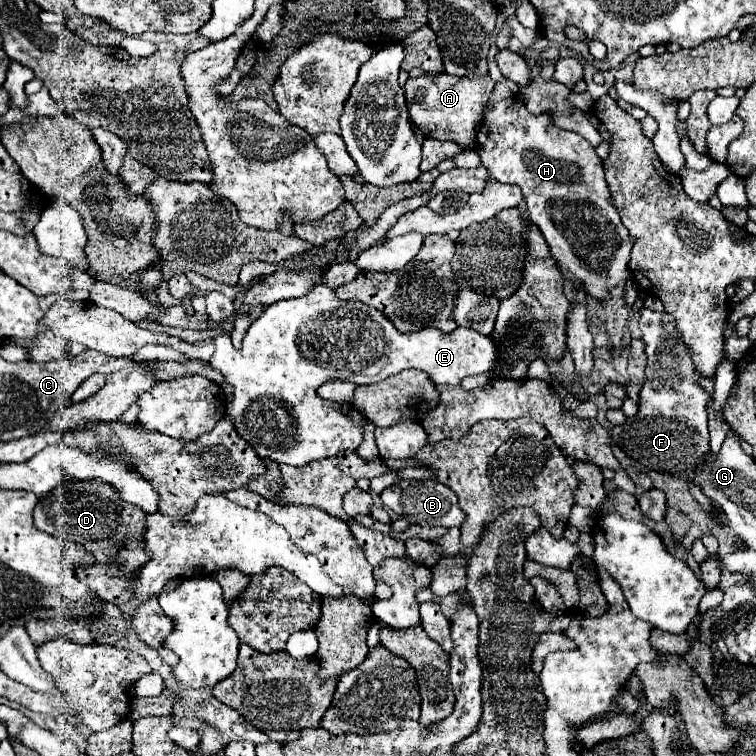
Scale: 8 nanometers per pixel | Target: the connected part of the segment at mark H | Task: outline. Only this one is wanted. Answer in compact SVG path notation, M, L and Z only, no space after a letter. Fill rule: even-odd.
M510 96L502 102L484 106L484 122L476 136L476 152L482 158L482 166L494 180L518 184L522 188L528 204L528 218L546 238L558 266L570 270L578 280L582 280L586 294L600 302L612 286L630 278L628 262L632 250L632 238L626 226L620 222L618 210L610 198L604 166L594 148L580 134L558 128L548 114L530 114L520 100L520 96Z

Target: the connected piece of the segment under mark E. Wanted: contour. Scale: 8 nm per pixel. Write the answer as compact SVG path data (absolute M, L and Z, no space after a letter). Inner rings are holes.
M314 284L302 298L268 306L264 314L248 328L240 350L233 348L228 334L216 334L214 344L216 352L210 358L210 364L224 374L228 384L234 386L232 402L228 406L228 416L234 420L234 430L260 458L290 466L304 466L312 460L336 456L342 450L356 450L364 440L362 428L367 420L353 405L341 405L324 400L318 394L306 394L316 392L316 388L324 382L350 380L354 384L374 384L406 368L416 368L428 372L438 386L456 386L466 376L496 368L502 358L498 342L492 336L482 336L470 328L456 328L450 334L436 328L422 328L412 334L402 334L380 310L362 302L344 302L326 284Z

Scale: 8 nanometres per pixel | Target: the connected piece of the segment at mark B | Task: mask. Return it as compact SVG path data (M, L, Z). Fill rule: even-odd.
M400 480L392 484L390 488L386 488L380 494L380 500L386 508L394 510L402 518L406 518L410 524L418 524L418 526L452 528L452 526L462 526L462 522L466 520L466 514L462 512L456 494L446 484L440 484L436 480Z

